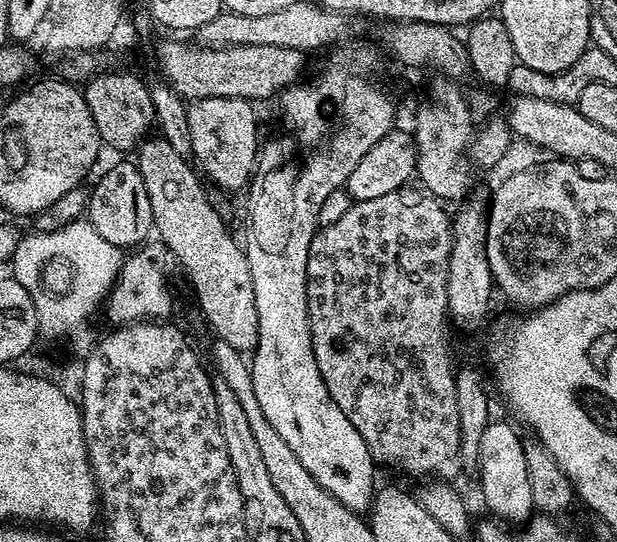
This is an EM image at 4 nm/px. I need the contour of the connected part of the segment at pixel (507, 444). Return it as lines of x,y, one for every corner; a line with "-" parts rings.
490,422
486,434
482,434
480,451
480,488
484,491
484,504
497,521
520,526
533,515
534,509
530,498
530,474
526,470
524,440
508,424

